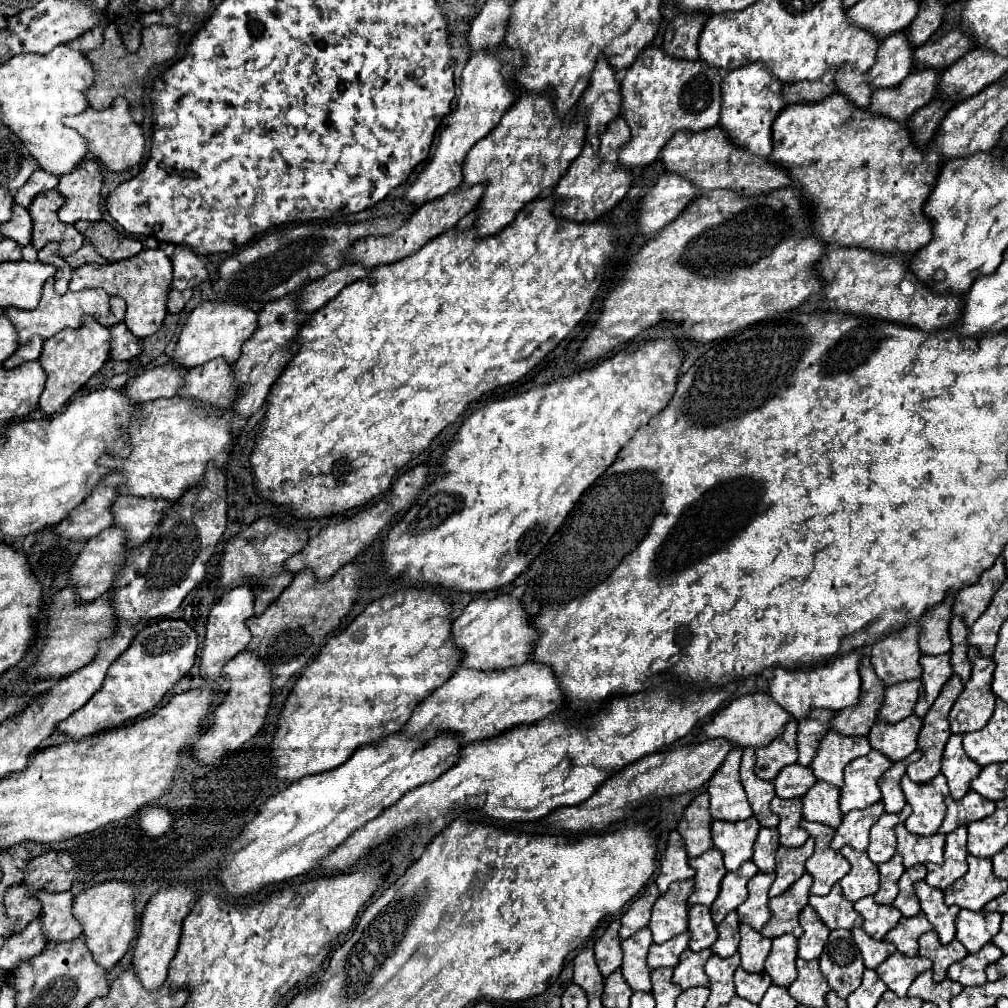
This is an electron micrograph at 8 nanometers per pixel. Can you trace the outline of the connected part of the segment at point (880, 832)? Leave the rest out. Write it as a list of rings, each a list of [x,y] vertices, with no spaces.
[[[907,804],[901,812],[897,814],[883,814],[875,826],[871,828],[871,842],[867,848],[869,860],[875,864],[883,864],[889,862],[891,856],[895,854],[895,846],[897,846],[897,838],[895,838],[895,826],[905,822],[911,816],[911,806]]]

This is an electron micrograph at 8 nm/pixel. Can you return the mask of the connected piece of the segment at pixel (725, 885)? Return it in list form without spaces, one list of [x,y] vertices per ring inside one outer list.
[[[751,860],[743,862],[741,868],[735,872],[727,872],[721,880],[721,890],[717,900],[711,904],[711,916],[715,924],[721,924],[723,918],[737,910],[747,900],[747,882],[757,874],[759,870]]]

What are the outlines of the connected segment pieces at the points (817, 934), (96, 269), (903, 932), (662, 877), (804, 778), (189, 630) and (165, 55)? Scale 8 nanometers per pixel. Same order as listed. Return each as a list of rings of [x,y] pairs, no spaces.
[[[811,906],[803,908],[799,922],[803,928],[803,936],[797,942],[799,944],[797,946],[797,958],[815,960],[823,952],[823,946],[825,946],[827,936],[829,936],[829,928],[819,920],[817,912]]]
[[[155,248],[155,250],[141,250],[133,258],[111,262],[105,266],[83,264],[81,268],[73,270],[69,288],[75,292],[87,288],[103,288],[109,296],[121,296],[127,302],[127,314],[123,322],[137,338],[147,338],[159,330],[159,326],[167,316],[167,294],[171,290],[171,280],[173,280],[171,260],[165,256],[161,248]]]
[[[919,912],[917,916],[911,918],[901,918],[899,924],[885,936],[887,942],[893,942],[897,946],[899,952],[903,952],[905,956],[915,956],[917,954],[917,938],[921,934],[925,934],[927,930],[931,930],[931,922],[925,918],[923,912]]]
[[[671,832],[669,836],[669,842],[667,842],[667,848],[665,848],[665,854],[661,858],[661,872],[655,880],[657,888],[661,894],[667,892],[669,884],[671,882],[677,882],[677,880],[687,880],[687,878],[693,878],[695,876],[695,870],[689,866],[689,858],[687,858],[687,852],[685,852],[685,846],[681,842],[683,838],[679,836],[679,832]]]
[[[799,764],[785,766],[773,780],[775,792],[779,798],[801,798],[815,782],[817,780],[811,774],[811,770],[807,766],[799,766]]]
[[[159,620],[145,626],[131,642],[131,646],[109,666],[103,686],[91,696],[91,700],[73,712],[67,720],[59,722],[57,728],[75,738],[115,728],[131,718],[137,718],[153,710],[167,690],[171,690],[195,664],[197,654],[197,632],[185,620]]]
[[[115,22],[107,24],[103,36],[105,36],[103,46],[97,48],[97,50],[87,52],[87,58],[95,66],[95,84],[91,86],[91,90],[87,94],[87,100],[89,100],[91,108],[103,110],[103,108],[107,108],[111,104],[111,100],[115,96],[125,96],[129,100],[131,108],[133,108],[133,120],[141,122],[143,120],[143,94],[145,94],[145,88],[147,88],[149,72],[151,72],[151,68],[161,66],[161,64],[165,64],[165,62],[175,58],[175,54],[179,50],[181,36],[179,36],[177,28],[173,28],[173,26],[155,24],[155,26],[149,26],[149,28],[143,28],[141,48],[135,54],[127,52]]]

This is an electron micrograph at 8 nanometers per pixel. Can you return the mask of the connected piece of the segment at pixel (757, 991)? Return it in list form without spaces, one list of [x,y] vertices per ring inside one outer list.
[[[743,968],[735,970],[737,994],[753,1004],[759,1004],[759,1000],[763,998],[763,994],[767,992],[769,986],[771,986],[771,978],[765,972],[747,974],[747,972],[743,972]]]

